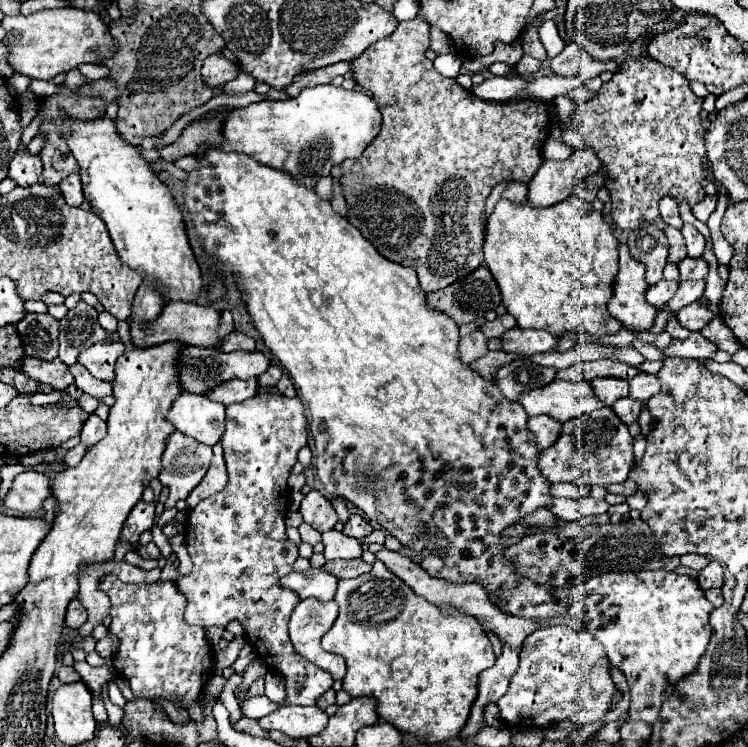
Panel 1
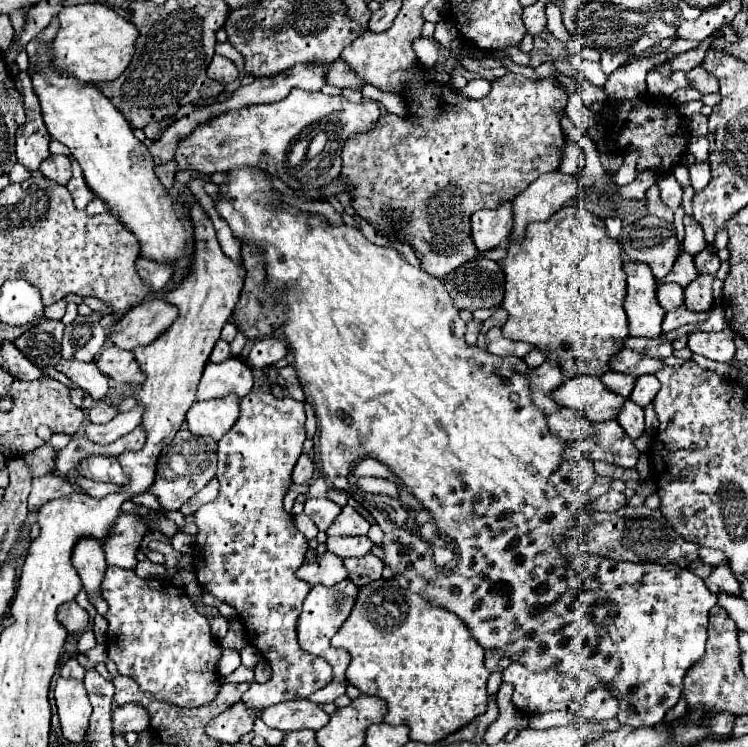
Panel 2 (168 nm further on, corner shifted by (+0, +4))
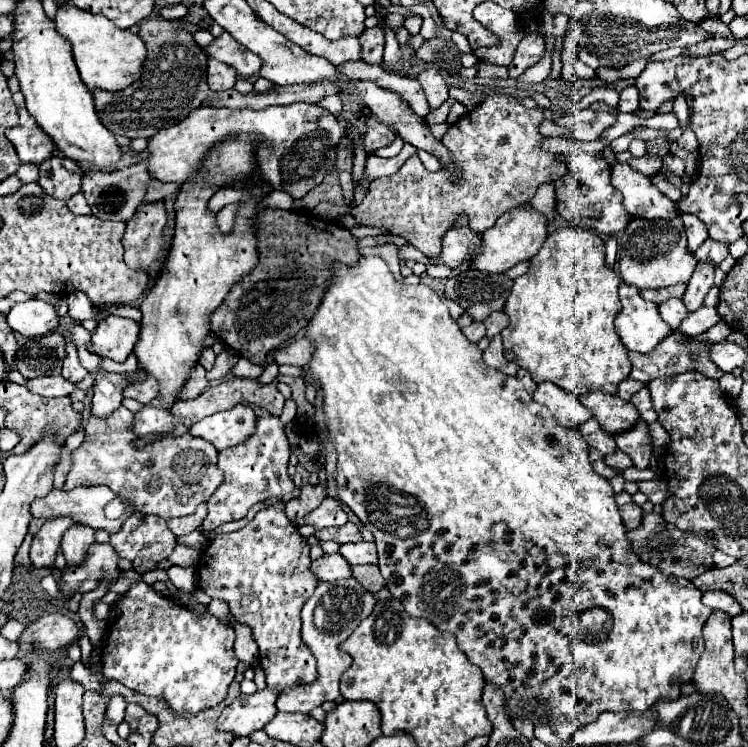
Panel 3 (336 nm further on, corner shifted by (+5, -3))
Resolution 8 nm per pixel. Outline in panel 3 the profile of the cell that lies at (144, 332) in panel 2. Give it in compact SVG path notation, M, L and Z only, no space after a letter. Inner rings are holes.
M110 315L102 323L98 323L96 331L92 333L90 349L100 357L110 357L114 361L124 363L126 357L132 353L134 345L138 343L140 323L128 317Z

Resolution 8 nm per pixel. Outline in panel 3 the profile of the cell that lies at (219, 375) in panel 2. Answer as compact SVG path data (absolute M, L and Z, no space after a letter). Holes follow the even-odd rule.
M196 365L196 369L190 373L184 389L180 391L180 399L196 399L206 389L210 389L210 381L206 379L206 369L202 365Z

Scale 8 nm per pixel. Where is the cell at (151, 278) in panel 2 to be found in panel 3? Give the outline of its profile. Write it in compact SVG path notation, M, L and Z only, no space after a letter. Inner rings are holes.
M162 203L144 205L134 213L126 223L124 243L124 261L132 269L144 269L152 273L152 267L162 265L160 257L164 255L162 229L166 225L166 211Z

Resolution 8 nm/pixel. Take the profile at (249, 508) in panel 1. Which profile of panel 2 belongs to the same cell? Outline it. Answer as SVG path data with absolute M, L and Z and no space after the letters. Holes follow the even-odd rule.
M249 392L243 400L241 400L241 416L237 420L237 424L233 426L233 430L229 430L229 434L225 434L225 438L219 440L219 462L217 462L217 480L219 480L219 496L211 502L211 504L205 504L197 510L195 518L197 518L197 526L199 526L199 534L197 534L197 540L195 540L195 548L193 548L193 566L195 566L195 574L197 574L197 580L201 584L201 588L213 596L217 596L221 602L233 606L237 610L237 618L239 622L243 624L247 636L249 636L249 642L263 654L263 658L269 662L273 674L271 674L271 680L265 682L263 686L251 686L245 694L243 694L243 700L245 704L251 704L251 708L257 708L257 710L265 710L273 704L279 704L279 702L285 702L285 700L299 700L299 698L307 698L309 694L313 694L315 690L323 688L327 682L331 682L331 666L319 658L319 656L313 656L309 652L303 652L299 642L297 642L297 618L301 614L301 606L303 606L303 600L305 596L309 594L311 586L305 582L305 580L299 580L295 576L297 568L305 562L305 552L309 548L307 544L307 538L295 528L293 524L293 518L291 516L271 516L271 512L285 512L283 508L283 498L285 498L285 492L289 490L291 486L291 470L297 462L297 458L301 456L301 450L303 450L303 442L305 442L305 410L303 410L303 404L297 402L297 400L291 400L291 398L283 398L283 400L277 400L271 392ZM221 456L229 456L229 464L225 464L225 460L221 460ZM221 464L225 464L225 468L221 468ZM251 468L251 470L249 470Z

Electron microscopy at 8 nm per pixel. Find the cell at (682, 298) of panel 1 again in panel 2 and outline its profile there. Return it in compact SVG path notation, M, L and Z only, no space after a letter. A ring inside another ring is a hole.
M701 250L699 254L695 254L695 264L697 264L697 270L699 272L709 272L709 274L715 274L721 266L721 260L717 256L717 250Z

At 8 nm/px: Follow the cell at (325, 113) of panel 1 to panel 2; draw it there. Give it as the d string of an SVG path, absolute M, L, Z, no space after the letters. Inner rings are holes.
M293 88L289 96L279 102L245 106L241 110L229 110L219 116L213 116L209 122L197 126L187 140L185 138L179 140L173 160L177 162L179 170L191 170L203 176L211 176L215 172L229 172L231 168L253 166L261 168L263 172L269 172L273 178L279 178L291 188L319 188L321 184L331 182L341 174L339 156L349 134L369 132L377 120L379 120L377 102L351 104L343 96L325 96L321 92L305 92Z

